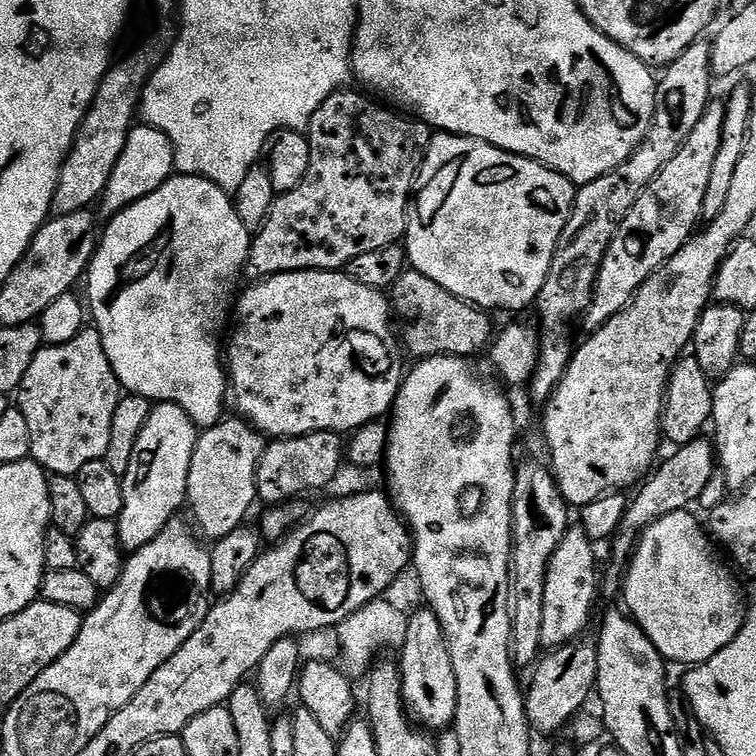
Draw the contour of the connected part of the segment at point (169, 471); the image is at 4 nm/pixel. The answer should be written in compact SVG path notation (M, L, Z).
M157 403L152 409L142 434L134 446L134 458L130 458L130 470L124 481L124 505L118 521L120 547L135 550L146 546L171 520L177 519L176 512L185 507L188 499L188 475L190 458L194 458L194 446L198 429L192 419L178 406Z

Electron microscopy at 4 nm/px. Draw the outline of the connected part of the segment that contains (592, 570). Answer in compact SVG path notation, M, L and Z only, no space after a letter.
M569 530L558 542L558 550L554 550L554 558L550 558L550 566L546 570L546 594L542 602L542 645L551 650L561 648L564 644L571 644L585 635L584 627L592 616L592 603L598 592L598 576L596 580L596 552L593 541L582 530Z

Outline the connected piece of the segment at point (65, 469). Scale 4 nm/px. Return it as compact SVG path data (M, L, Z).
M85 327L78 338L70 338L70 342L41 347L14 396L15 403L30 425L31 459L52 476L75 476L82 466L86 466L86 462L103 460L110 446L110 426L121 395L120 380L110 366L110 358L106 358L102 338L95 327Z

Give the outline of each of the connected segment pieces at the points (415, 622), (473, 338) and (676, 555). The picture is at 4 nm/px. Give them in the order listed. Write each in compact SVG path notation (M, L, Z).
M421 606L416 613L408 616L406 638L398 655L404 707L409 717L419 727L433 733L443 728L451 729L456 723L458 682L454 678L454 662L450 662L450 650L444 640L442 622L438 622L431 608Z
M405 270L390 290L390 303L398 321L398 336L405 353L417 361L435 356L472 358L475 352L489 347L494 339L494 327L487 311L450 294L434 278L415 270Z
M688 510L666 514L666 518L658 518L658 522L654 522L650 527L644 529L644 533L636 541L636 550L632 553L631 560L628 561L628 570L625 572L622 581L622 597L624 596L625 604L623 604L623 607L626 609L628 615L635 620L636 625L646 634L646 638L650 638L650 642L654 642L654 646L658 649L660 655L664 657L665 661L672 663L673 660L676 664L684 664L683 666L704 664L710 658L714 658L714 654L718 654L718 650L730 646L730 642L734 642L734 638L742 630L746 615L746 603L744 604L744 596L740 593L740 588L736 585L735 578L732 577L733 569L727 563L724 565L716 557L716 552L718 553L717 545L714 543L711 535L706 531L705 525L701 521L699 524L691 516L692 514Z

